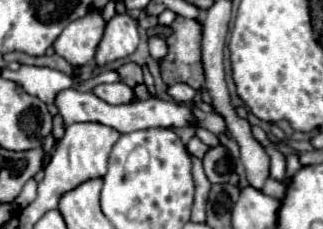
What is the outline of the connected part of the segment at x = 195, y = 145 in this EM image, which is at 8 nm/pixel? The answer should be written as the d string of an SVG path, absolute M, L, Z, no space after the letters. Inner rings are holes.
M193 136L193 138L189 140L189 144L187 144L187 150L189 150L195 158L203 158L205 152L209 150L209 146L205 146L197 136Z

